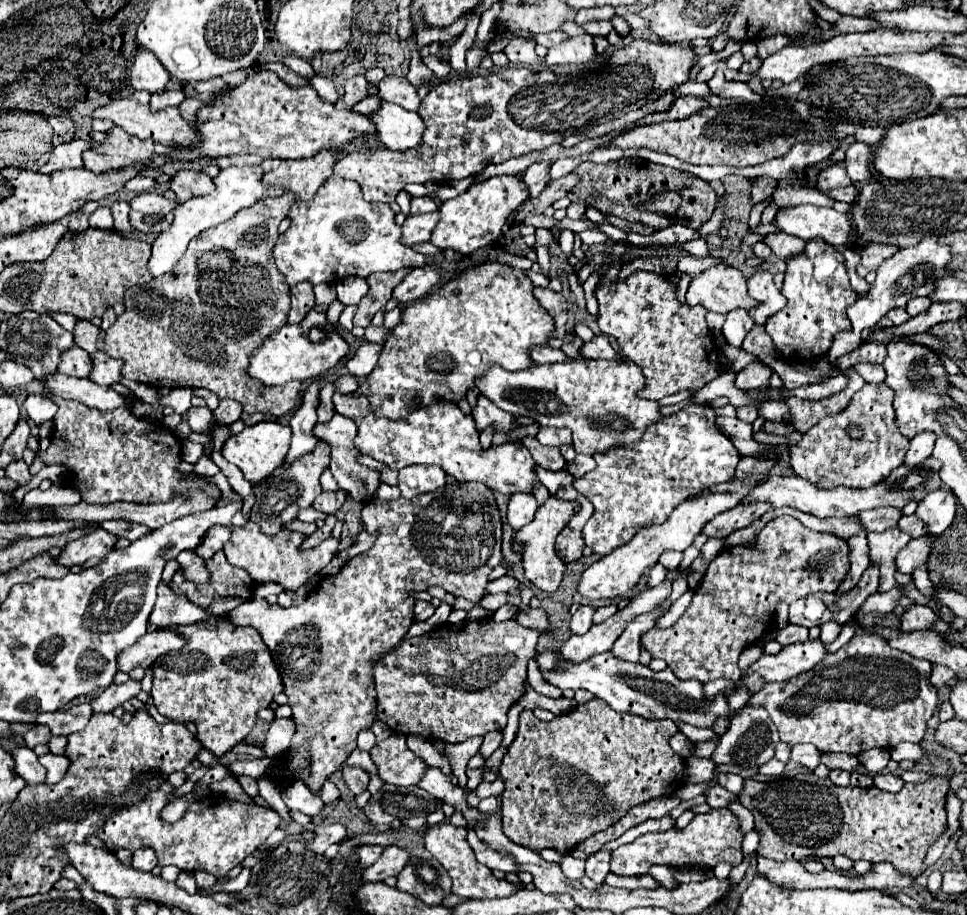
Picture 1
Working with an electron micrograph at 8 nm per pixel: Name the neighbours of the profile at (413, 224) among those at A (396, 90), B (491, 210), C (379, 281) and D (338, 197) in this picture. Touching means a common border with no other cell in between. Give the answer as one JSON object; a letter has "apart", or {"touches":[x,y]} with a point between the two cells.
{"A":"apart","B":{"touches":[434,226]},"C":"apart","D":{"touches":[401,239]}}

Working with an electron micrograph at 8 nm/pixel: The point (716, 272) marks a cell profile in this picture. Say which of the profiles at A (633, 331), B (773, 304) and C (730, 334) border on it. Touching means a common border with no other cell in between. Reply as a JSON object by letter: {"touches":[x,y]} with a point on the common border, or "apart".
{"A":{"touches":[696,305]},"B":{"touches":[752,296]},"C":{"touches":[737,309]}}

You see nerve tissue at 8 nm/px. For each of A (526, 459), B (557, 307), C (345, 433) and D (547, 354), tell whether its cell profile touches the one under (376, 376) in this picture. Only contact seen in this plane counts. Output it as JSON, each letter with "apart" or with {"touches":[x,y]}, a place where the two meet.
{"A":{"touches":[402,418]},"B":{"touches":[545,310]},"C":"apart","D":{"touches":[531,353]}}

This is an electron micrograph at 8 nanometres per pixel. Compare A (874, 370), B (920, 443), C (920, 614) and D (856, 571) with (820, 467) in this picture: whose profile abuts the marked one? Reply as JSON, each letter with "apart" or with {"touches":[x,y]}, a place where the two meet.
{"A":{"touches":[874,382]},"B":{"touches":[906,452]},"C":"apart","D":"apart"}

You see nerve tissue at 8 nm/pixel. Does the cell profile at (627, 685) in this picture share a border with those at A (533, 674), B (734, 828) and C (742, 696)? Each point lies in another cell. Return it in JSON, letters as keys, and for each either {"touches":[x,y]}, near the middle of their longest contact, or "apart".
{"A":{"touches":[543,677]},"B":"apart","C":{"touches":[728,705]}}

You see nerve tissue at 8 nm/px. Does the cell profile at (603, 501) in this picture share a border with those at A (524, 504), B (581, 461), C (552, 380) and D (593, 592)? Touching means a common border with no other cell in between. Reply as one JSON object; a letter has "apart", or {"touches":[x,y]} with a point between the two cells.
{"A":"apart","B":{"touches":[589,471]},"C":{"touches":[634,444]},"D":{"touches":[651,525]}}

